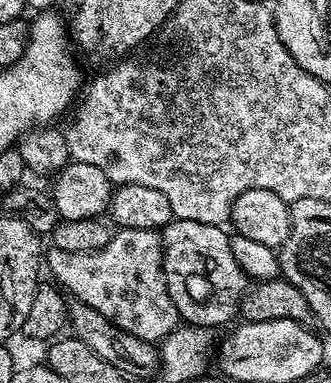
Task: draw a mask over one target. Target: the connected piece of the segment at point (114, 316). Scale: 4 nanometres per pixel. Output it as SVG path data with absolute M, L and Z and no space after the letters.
M122 228L114 231L113 237L107 242L107 246L90 252L72 252L71 250L59 250L50 247L47 252L47 272L48 268L50 274L54 276L52 279L72 299L86 303L87 306L107 318L119 330L130 332L143 340L160 342L179 327L179 317L171 302L171 294L167 294L167 282L163 274L160 231Z

